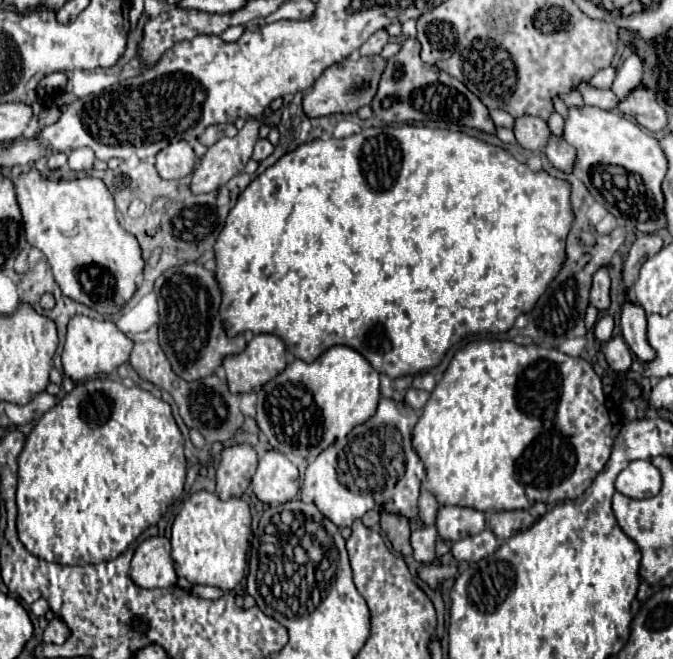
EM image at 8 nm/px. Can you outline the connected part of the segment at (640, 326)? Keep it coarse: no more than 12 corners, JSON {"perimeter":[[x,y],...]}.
{"perimeter":[[624,299],[620,327],[626,345],[640,363],[656,353],[646,341],[646,311]]}

